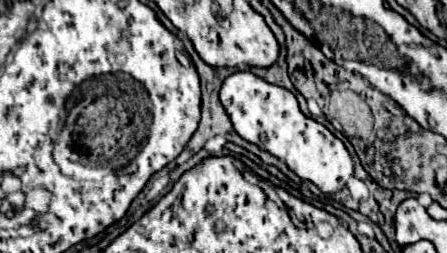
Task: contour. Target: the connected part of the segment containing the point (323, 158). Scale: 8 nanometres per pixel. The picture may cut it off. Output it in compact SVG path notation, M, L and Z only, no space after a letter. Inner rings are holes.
M237 71L225 77L219 99L241 139L285 161L295 175L315 183L323 193L341 191L353 175L353 159L343 141L337 139L325 125L305 117L291 91L271 85L249 71Z

